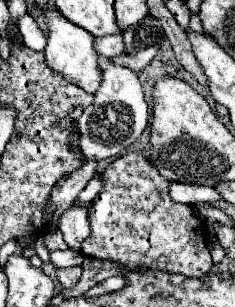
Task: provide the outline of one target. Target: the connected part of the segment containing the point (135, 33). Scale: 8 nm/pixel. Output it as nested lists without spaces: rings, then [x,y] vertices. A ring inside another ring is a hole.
[[[147,16],[143,18],[139,24],[133,24],[131,28],[127,28],[123,32],[125,38],[125,54],[113,58],[117,64],[127,66],[135,72],[143,70],[153,56],[159,52],[161,42],[163,42],[163,28],[159,26],[159,20],[155,20],[155,16]]]

